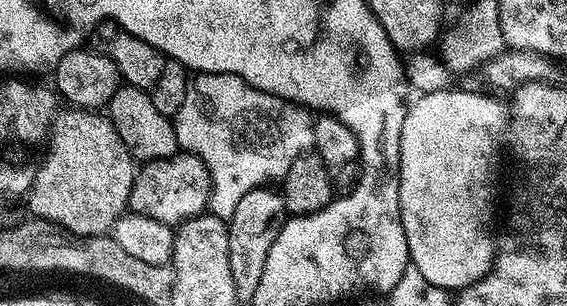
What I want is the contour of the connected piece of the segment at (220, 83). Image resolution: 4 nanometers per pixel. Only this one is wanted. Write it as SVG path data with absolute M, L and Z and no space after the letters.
M208 72L194 77L193 91L185 98L184 104L173 117L175 133L180 149L192 152L209 170L211 179L211 197L207 203L210 215L229 221L233 218L233 210L237 210L237 202L249 194L249 190L260 187L266 176L282 181L283 175L293 166L293 158L303 152L312 151L313 116L301 104L292 104L280 100L278 96L270 96L253 86L249 86L240 76L228 72Z

